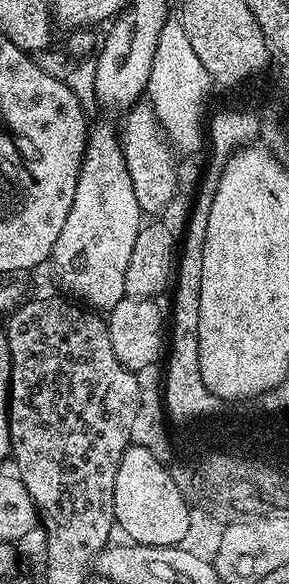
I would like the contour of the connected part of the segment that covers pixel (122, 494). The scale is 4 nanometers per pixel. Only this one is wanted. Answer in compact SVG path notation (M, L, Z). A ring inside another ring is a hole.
M129 445L116 472L114 521L129 541L153 546L176 546L189 530L189 508L180 488L173 482L157 453L148 448Z

